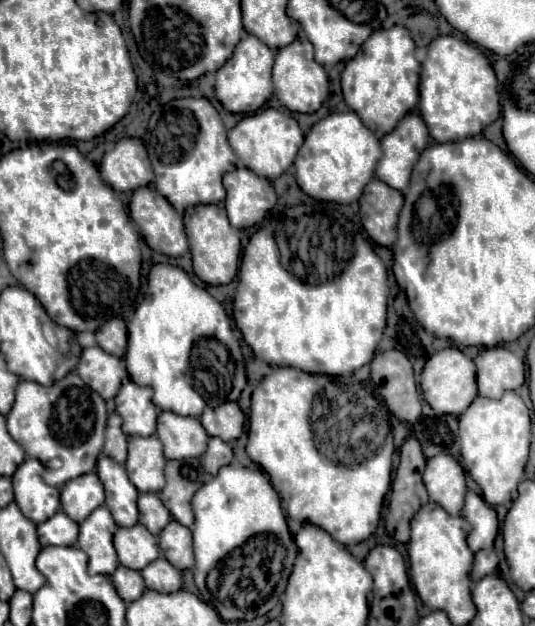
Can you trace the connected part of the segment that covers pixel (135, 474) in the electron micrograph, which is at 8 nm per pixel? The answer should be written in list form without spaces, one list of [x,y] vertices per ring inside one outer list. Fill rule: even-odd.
[[[156,435],[130,437],[126,471],[140,493],[158,493],[164,485],[166,457]]]

